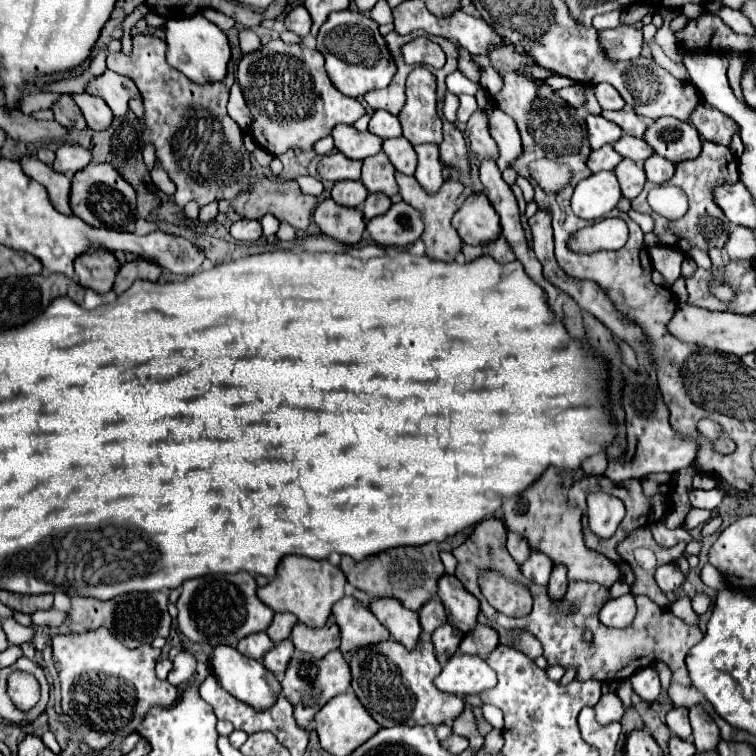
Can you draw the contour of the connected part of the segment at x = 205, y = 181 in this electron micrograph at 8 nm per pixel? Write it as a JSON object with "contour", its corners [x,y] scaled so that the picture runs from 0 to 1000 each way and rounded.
{"contour":[[[177,48],[175,71],[143,71],[143,90],[167,98],[183,114],[190,132],[188,188],[206,196],[206,212],[233,243],[230,267],[243,275],[249,267],[262,267],[270,275],[278,267],[307,267],[315,254],[333,246],[331,201],[323,196],[317,167],[302,153],[302,116],[291,111],[257,111],[241,95],[233,95],[220,82],[220,58],[204,48]]]}

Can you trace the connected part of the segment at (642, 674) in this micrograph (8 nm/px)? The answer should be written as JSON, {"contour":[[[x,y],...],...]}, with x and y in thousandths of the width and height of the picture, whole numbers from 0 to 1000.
{"contour":[[[847,884],[833,894],[833,902],[839,915],[854,929],[865,929],[873,918],[873,899],[865,884]]]}

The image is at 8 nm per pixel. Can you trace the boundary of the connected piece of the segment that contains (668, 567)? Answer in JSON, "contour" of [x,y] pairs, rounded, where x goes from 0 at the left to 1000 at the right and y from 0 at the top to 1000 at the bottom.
{"contour":[[[878,746],[878,749],[873,749],[868,754],[865,765],[868,765],[868,772],[873,772],[876,783],[889,783],[889,780],[894,780],[905,770],[907,759],[894,754],[889,746]]]}

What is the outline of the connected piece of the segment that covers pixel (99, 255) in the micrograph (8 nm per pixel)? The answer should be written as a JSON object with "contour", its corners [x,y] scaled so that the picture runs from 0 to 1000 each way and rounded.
{"contour":[[[122,325],[98,344],[98,357],[106,376],[111,381],[122,381],[130,389],[138,389],[148,381],[156,354],[159,349],[151,336],[138,331],[135,325]]]}

